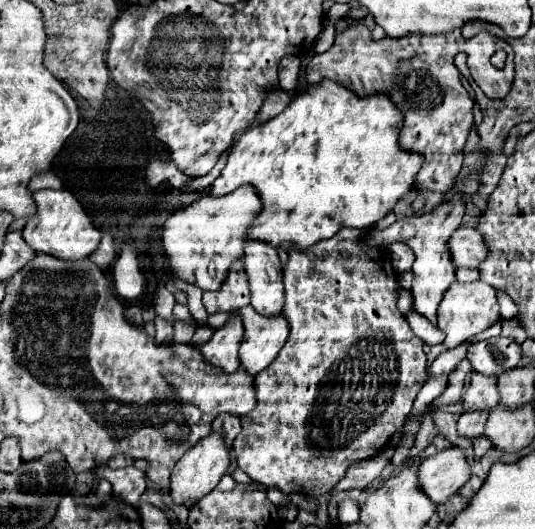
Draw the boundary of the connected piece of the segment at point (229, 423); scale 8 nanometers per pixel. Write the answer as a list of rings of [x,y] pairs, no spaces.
[[[222,415],[222,417],[216,421],[216,427],[214,427],[214,429],[222,431],[224,443],[226,443],[226,447],[230,449],[234,437],[240,433],[240,419],[234,417],[234,415]]]

